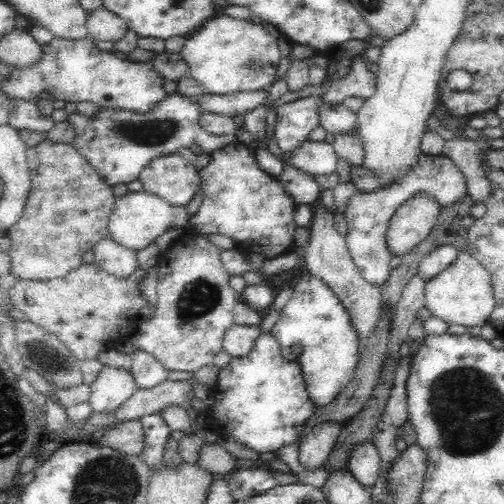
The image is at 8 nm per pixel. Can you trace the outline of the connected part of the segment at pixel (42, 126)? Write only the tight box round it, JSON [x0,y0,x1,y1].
[8,99,56,134]

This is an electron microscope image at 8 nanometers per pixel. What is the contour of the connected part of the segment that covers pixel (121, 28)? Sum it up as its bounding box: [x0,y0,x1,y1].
[86,7,130,41]

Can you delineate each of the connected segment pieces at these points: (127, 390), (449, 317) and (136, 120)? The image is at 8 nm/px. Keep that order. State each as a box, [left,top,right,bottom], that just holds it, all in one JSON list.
[[88,364,137,413],[425,251,496,326],[67,93,235,185]]

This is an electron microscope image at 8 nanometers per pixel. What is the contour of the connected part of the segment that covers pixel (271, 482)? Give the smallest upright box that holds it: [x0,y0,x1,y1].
[226,467,276,500]

